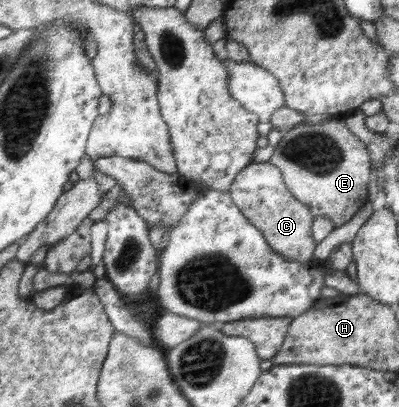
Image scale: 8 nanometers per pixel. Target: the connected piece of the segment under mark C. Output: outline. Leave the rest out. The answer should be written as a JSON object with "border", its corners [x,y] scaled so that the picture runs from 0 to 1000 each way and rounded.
{"border":[[[634,398],[599,425],[589,450],[571,469],[604,526],[659,575],[679,612],[719,636],[769,641],[794,612],[784,580],[787,523],[769,501],[739,491],[719,462],[704,415],[672,398]]]}

